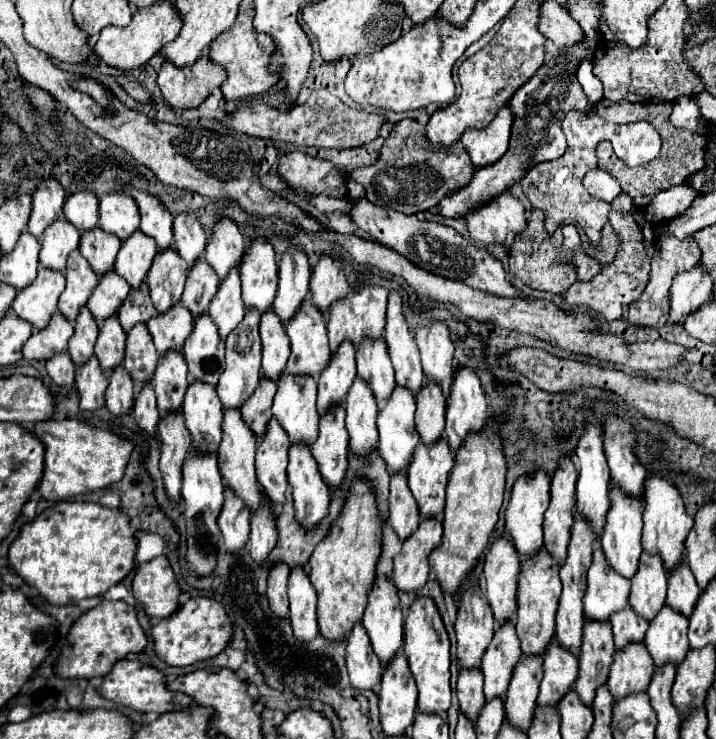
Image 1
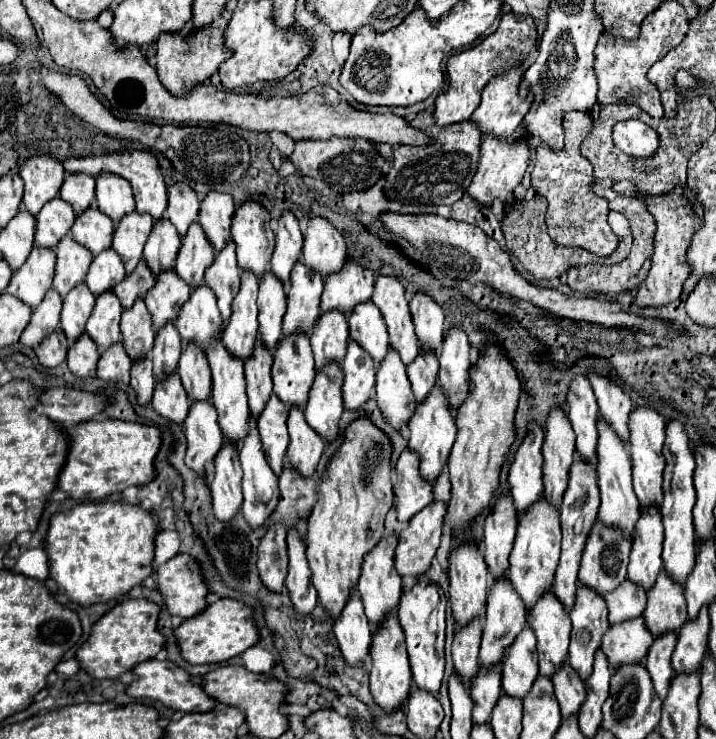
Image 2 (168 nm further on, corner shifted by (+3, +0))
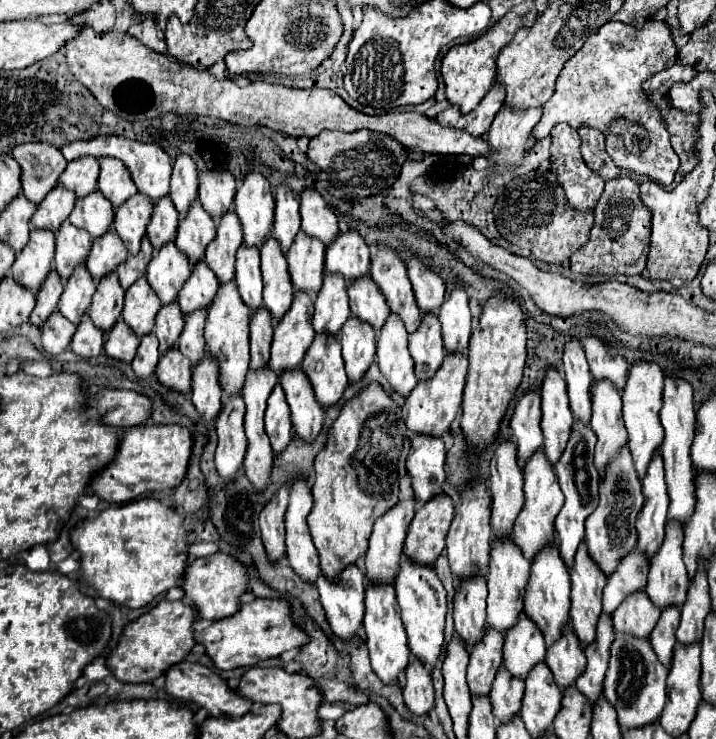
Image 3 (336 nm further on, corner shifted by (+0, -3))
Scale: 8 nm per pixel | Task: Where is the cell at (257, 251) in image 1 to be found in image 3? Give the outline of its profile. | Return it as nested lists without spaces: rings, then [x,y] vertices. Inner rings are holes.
[[[250,171],[244,175],[236,189],[234,209],[244,229],[244,243],[262,247],[264,239],[272,233],[274,223],[274,195],[262,173]]]

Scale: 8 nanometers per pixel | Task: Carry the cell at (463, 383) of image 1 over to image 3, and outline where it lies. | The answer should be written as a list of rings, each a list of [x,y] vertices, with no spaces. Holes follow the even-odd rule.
[[[458,285],[448,299],[440,307],[440,323],[442,323],[442,337],[444,347],[450,353],[464,353],[470,339],[470,307],[468,295],[462,285]]]

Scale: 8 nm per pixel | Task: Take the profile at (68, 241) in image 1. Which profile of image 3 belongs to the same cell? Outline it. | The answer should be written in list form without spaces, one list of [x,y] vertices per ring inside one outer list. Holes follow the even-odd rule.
[[[58,183],[54,187],[54,191],[50,191],[50,195],[46,195],[46,199],[42,199],[42,203],[38,203],[36,213],[30,219],[32,227],[58,231],[62,221],[68,219],[74,203],[76,203],[74,191],[60,187],[60,183]]]

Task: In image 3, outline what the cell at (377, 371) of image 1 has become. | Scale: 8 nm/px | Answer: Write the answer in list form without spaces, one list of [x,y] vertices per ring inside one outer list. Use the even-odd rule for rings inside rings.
[[[370,273],[354,279],[348,285],[352,315],[356,315],[362,321],[368,321],[376,331],[382,327],[386,315],[390,313],[390,307],[384,299],[382,291],[378,291],[378,289],[380,287],[376,285],[376,281],[372,279]]]

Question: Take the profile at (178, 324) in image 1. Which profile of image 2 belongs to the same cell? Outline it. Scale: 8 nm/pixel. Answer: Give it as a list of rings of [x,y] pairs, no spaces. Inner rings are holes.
[[[165,272],[155,282],[155,288],[145,296],[147,310],[153,316],[153,330],[159,332],[165,324],[175,322],[183,304],[189,300],[191,288],[183,284],[175,272]]]

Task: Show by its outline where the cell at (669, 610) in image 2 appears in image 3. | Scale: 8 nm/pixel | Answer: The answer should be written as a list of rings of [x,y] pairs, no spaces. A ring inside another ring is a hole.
[[[670,519],[666,523],[664,541],[650,559],[646,593],[660,609],[668,605],[680,607],[686,601],[690,579],[682,561],[682,537],[682,527],[678,525],[678,521]]]

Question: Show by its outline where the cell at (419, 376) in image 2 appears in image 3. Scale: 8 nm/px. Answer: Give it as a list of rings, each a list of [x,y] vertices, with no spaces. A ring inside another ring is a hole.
[[[422,313],[418,329],[410,335],[410,353],[416,363],[416,377],[428,379],[444,359],[440,321],[434,313]]]

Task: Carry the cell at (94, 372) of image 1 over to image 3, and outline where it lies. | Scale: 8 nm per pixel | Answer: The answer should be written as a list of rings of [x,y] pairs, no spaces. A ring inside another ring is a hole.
[[[84,313],[78,327],[76,327],[76,333],[70,341],[70,349],[76,353],[76,355],[82,355],[86,359],[90,357],[96,357],[102,353],[102,347],[104,347],[104,331],[98,329],[90,315]]]

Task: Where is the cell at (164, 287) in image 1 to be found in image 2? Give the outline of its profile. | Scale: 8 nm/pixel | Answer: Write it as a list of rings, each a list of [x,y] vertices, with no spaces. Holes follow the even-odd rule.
[[[167,218],[159,220],[159,224],[155,224],[155,228],[151,230],[151,236],[143,250],[143,260],[147,262],[155,278],[161,272],[171,270],[175,266],[179,246],[181,246],[181,238],[175,232],[175,228],[171,228],[171,222]]]

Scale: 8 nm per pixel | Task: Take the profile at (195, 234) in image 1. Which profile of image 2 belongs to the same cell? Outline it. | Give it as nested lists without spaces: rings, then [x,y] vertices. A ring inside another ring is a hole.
[[[183,182],[171,186],[169,190],[169,208],[167,218],[177,228],[179,236],[185,236],[189,226],[199,218],[199,200],[197,194]]]

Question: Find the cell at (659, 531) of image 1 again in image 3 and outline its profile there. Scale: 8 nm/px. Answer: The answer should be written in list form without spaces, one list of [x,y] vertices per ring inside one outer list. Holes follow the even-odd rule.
[[[636,361],[628,369],[628,379],[622,389],[622,413],[624,423],[630,437],[630,451],[634,457],[634,467],[640,475],[640,479],[646,475],[646,467],[654,455],[654,451],[662,445],[664,429],[660,425],[660,405],[662,405],[662,383],[664,383],[664,371],[650,361]]]

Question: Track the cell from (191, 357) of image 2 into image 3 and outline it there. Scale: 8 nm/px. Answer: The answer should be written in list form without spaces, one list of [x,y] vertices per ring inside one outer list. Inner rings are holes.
[[[206,309],[184,315],[184,329],[178,339],[178,347],[192,361],[192,365],[196,365],[206,351],[204,319],[206,319]]]

